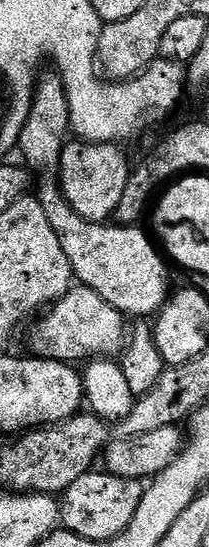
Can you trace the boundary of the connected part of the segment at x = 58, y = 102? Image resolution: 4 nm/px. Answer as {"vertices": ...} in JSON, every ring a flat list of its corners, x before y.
{"vertices":[[58,73,45,74,38,79,33,108,29,108,29,120,25,120,25,128,21,128,18,144,18,149,23,150,23,158,27,161,28,168,39,177,34,193,41,208,45,208,45,216,53,232,57,232,57,240,65,251,66,265,70,273,71,270,75,273,74,281,80,286,93,288,93,292,97,292,101,300,109,300,109,304,113,304,113,308,117,308,128,319,150,319,163,309,173,290,171,278,167,275,167,266,163,263,164,255,153,241,152,235,138,230,138,225,102,226,99,223,102,221,92,220,76,212,63,197,59,165,71,134,69,96]]}

